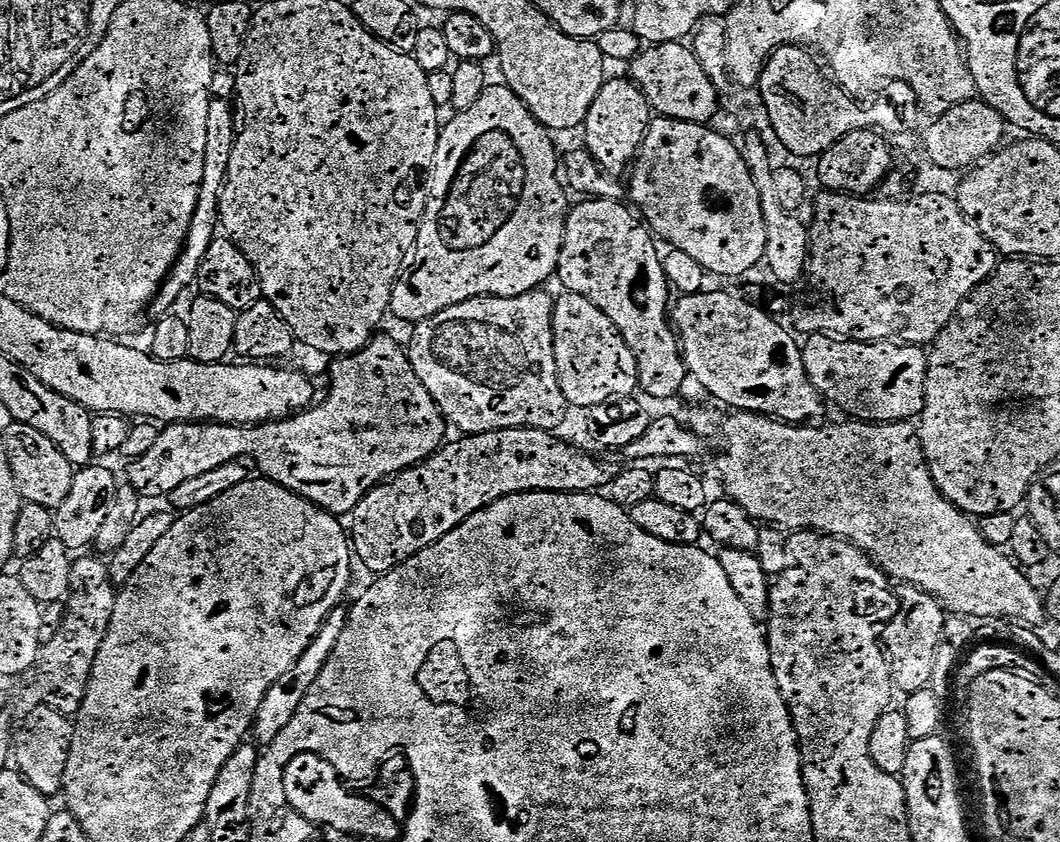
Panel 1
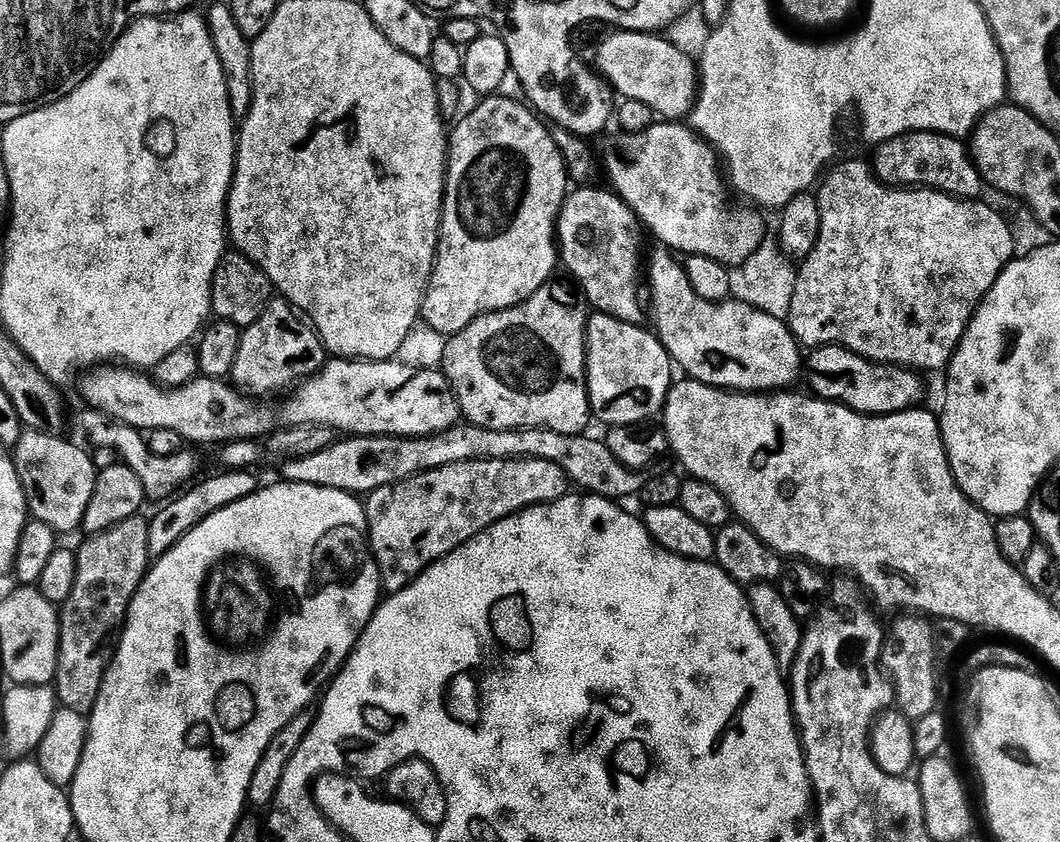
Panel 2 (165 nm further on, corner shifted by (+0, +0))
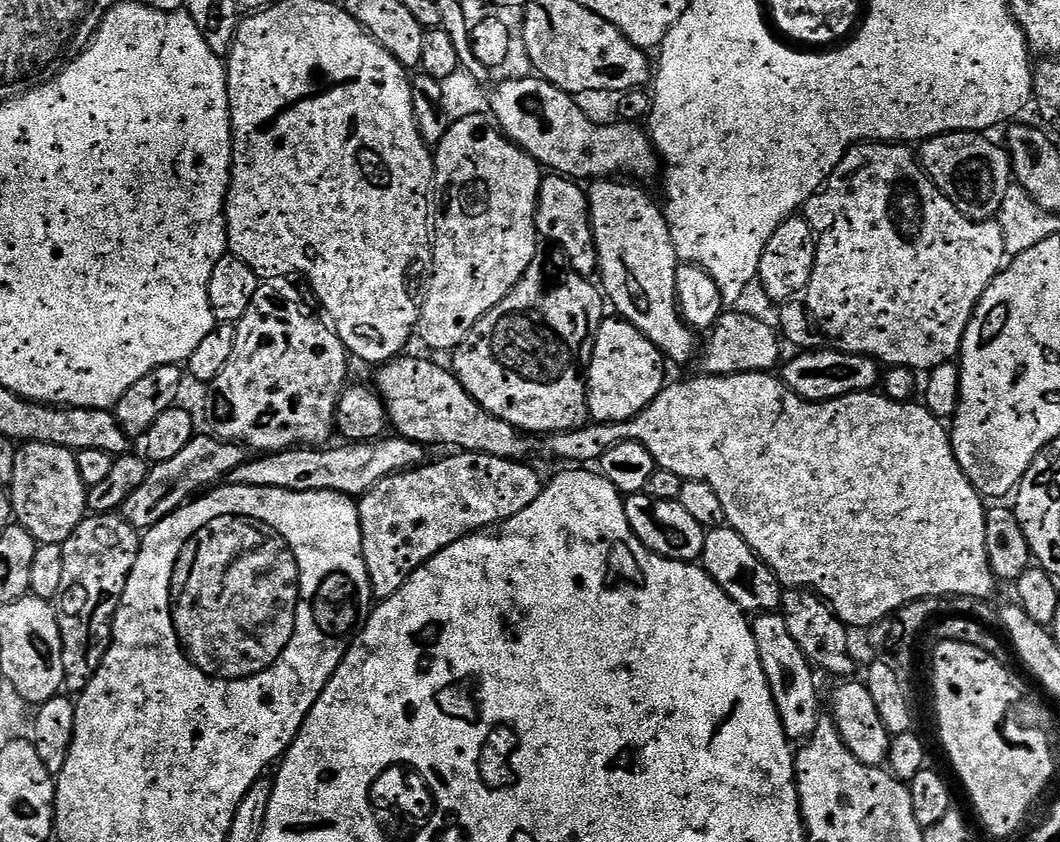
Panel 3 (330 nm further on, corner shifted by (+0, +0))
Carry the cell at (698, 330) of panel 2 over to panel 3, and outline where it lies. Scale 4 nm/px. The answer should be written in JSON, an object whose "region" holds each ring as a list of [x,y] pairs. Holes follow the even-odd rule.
{"region":[[[600,178],[591,185],[593,188],[587,189],[588,217],[596,243],[596,266],[603,295],[610,301],[611,307],[612,304],[616,307],[615,315],[621,320],[628,320],[642,335],[650,338],[650,342],[654,342],[656,349],[671,363],[672,360],[676,364],[688,364],[691,360],[693,363],[698,352],[697,333],[680,317],[680,305],[676,303],[678,261],[664,209],[636,185],[639,183],[623,184],[624,182],[620,178]]]}

